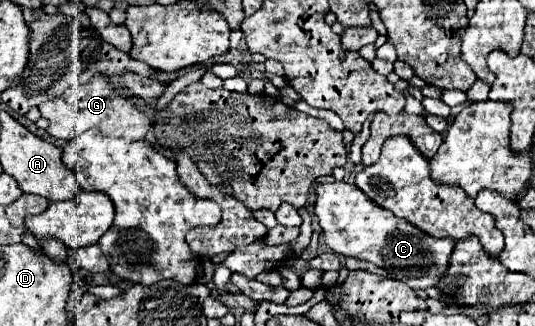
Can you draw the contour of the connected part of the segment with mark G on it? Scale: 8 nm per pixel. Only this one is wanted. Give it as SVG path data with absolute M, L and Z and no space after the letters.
M96 75L88 85L74 85L66 89L58 99L52 99L50 103L42 103L42 107L38 109L44 115L44 119L50 121L46 131L56 139L66 139L66 141L74 139L74 131L82 133L90 127L96 127L110 137L138 141L138 139L144 139L146 131L152 125L152 121L142 111L138 111L130 99L114 91L114 87L108 83L104 75Z

